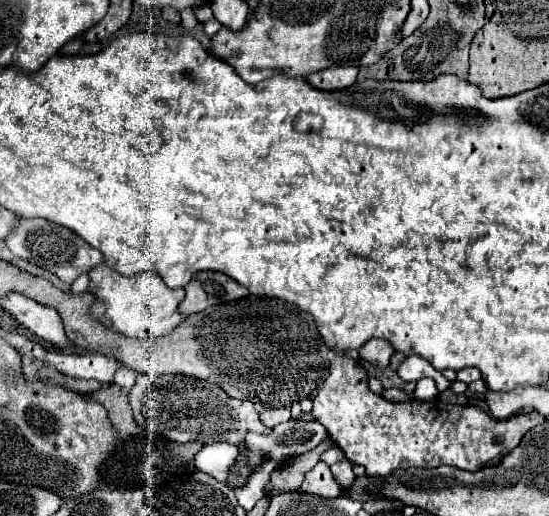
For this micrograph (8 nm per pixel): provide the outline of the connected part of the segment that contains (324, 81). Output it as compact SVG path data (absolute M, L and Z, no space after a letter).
M331 67L331 69L311 73L307 81L317 89L337 91L353 85L357 81L357 73L359 73L357 67Z

